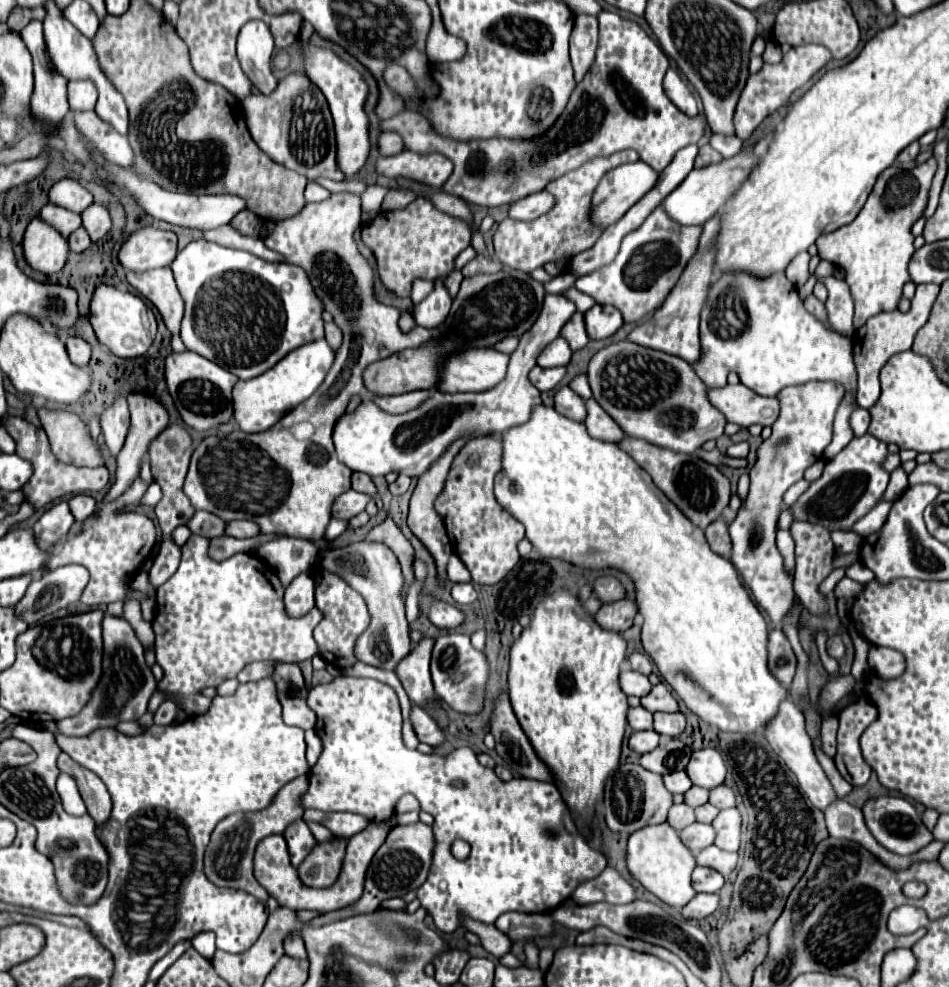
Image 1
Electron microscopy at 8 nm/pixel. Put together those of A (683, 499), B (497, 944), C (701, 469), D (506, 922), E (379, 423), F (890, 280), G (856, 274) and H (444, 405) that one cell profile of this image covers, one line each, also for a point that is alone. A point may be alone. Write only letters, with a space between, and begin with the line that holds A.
A C
B
D
E H
F G

